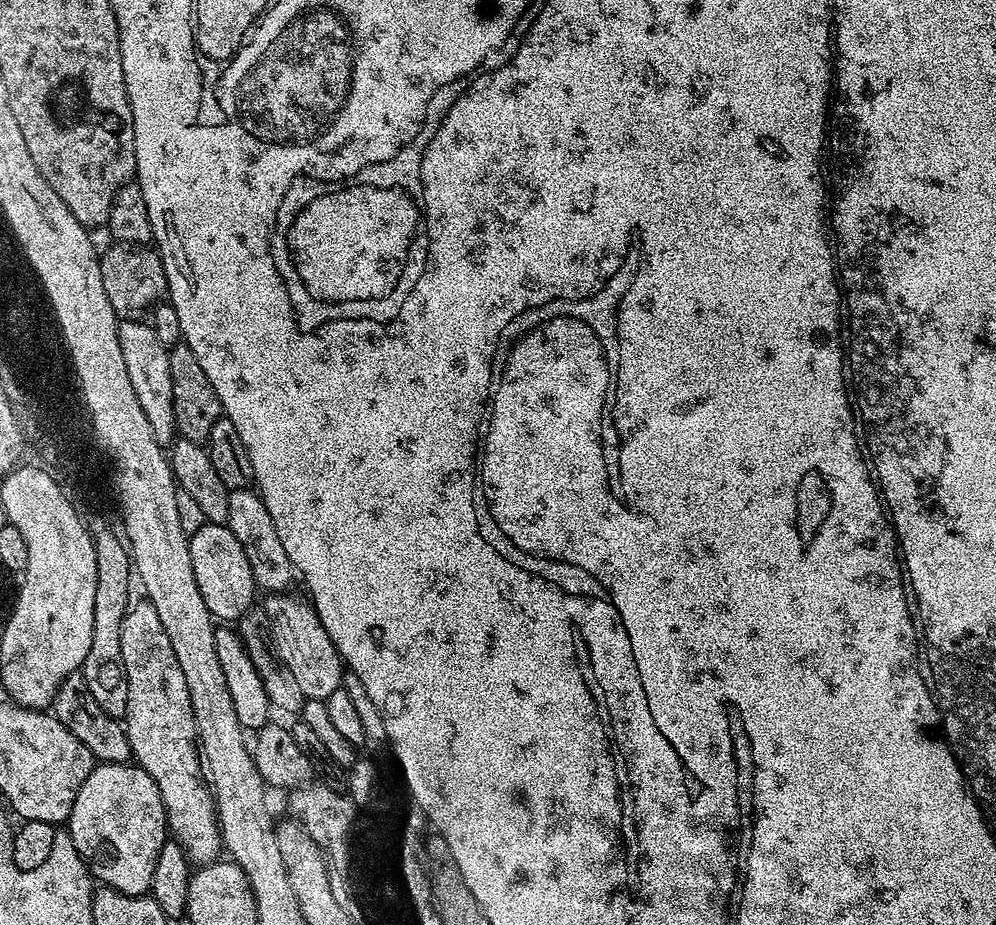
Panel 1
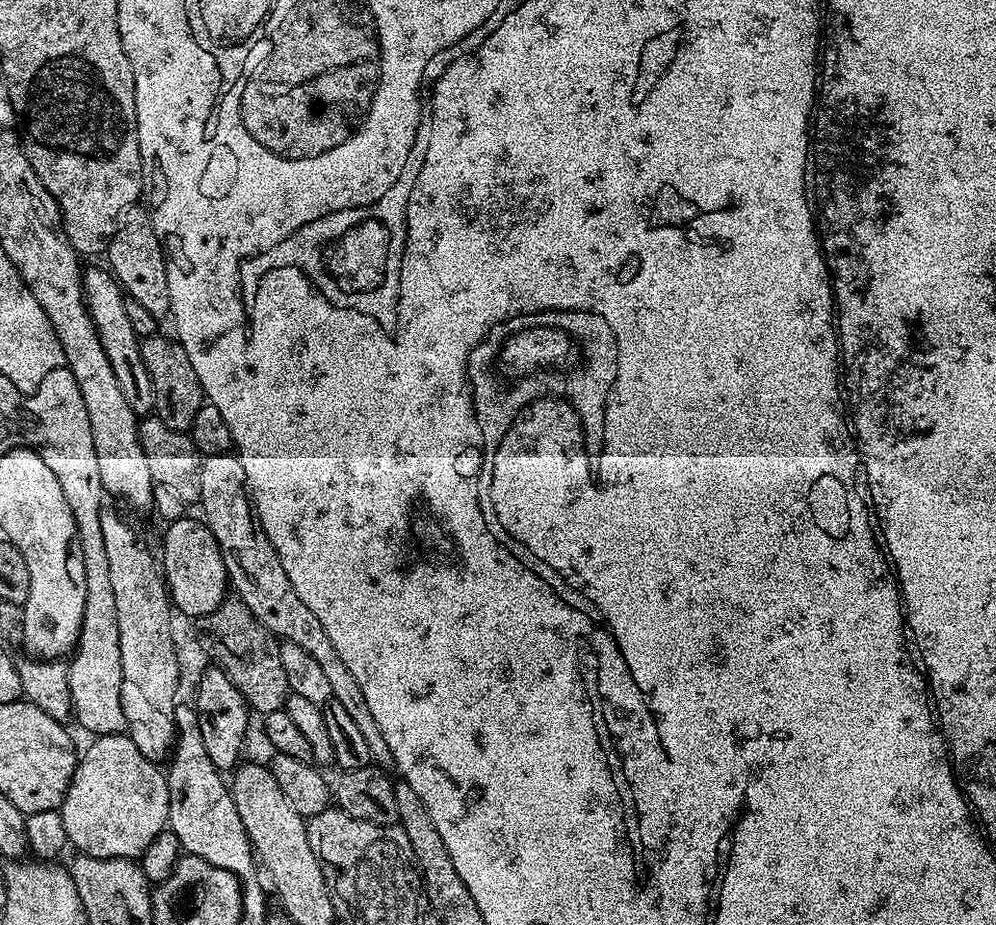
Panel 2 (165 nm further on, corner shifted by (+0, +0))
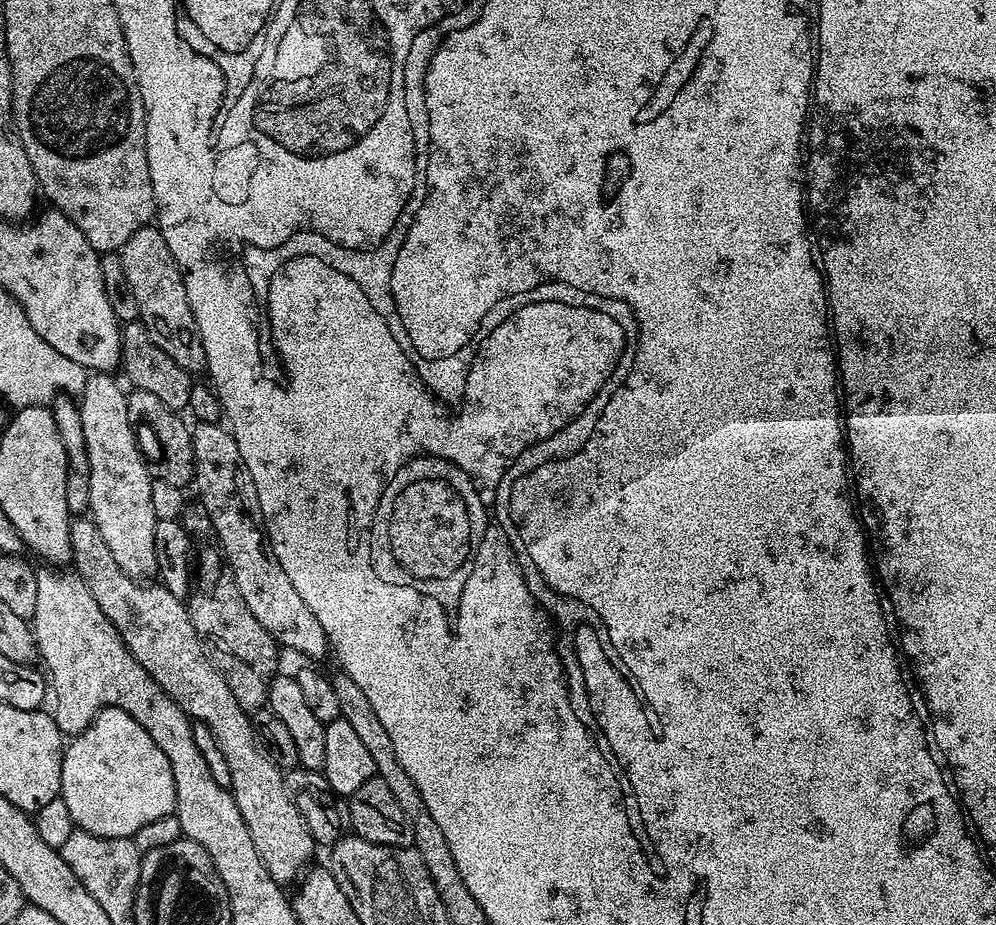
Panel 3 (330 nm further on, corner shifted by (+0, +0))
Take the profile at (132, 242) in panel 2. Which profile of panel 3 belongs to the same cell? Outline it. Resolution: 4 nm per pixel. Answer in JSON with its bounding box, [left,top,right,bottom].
[118,226,208,374]

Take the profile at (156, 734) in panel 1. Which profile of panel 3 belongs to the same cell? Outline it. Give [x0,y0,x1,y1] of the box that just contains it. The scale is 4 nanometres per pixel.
[78,374,158,582]

